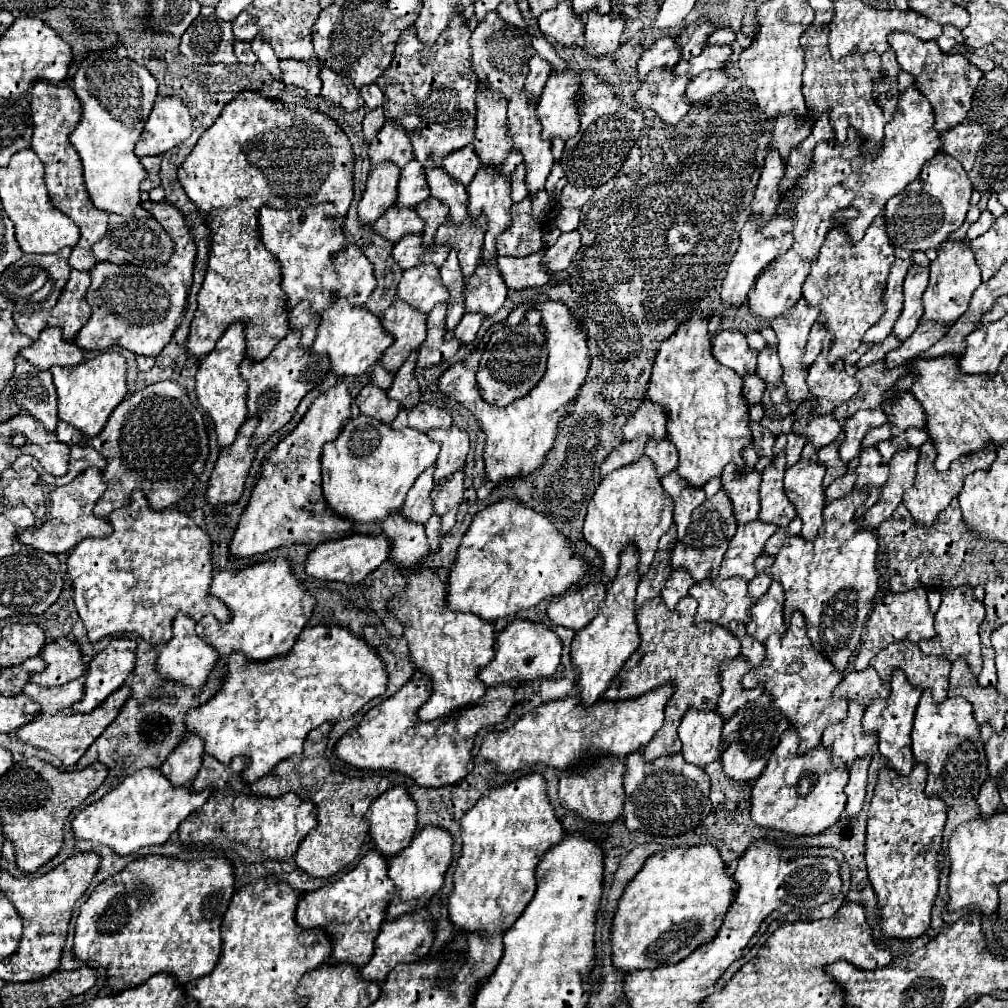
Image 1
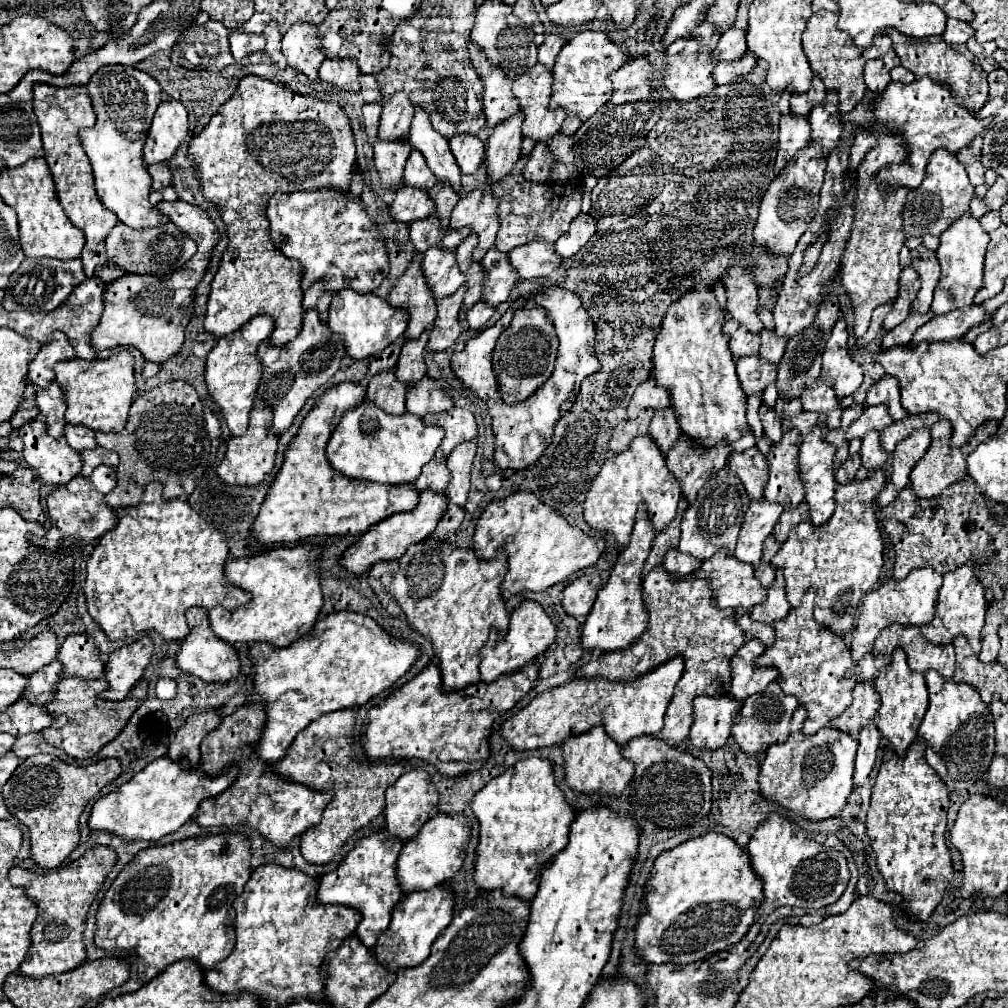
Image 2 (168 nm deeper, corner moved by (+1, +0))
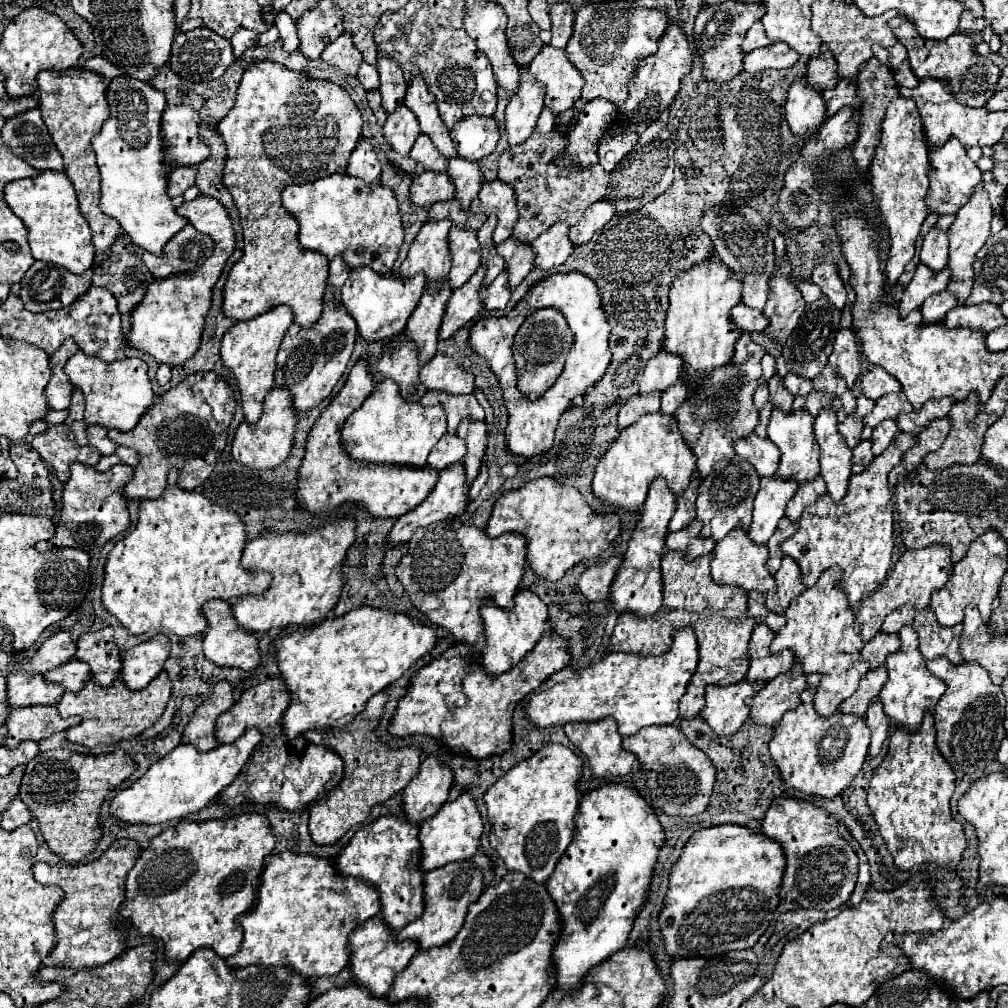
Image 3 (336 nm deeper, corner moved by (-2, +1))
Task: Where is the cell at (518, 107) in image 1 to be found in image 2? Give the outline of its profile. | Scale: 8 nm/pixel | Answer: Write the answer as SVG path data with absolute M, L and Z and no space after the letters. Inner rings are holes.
M536 63L530 71L520 75L512 83L512 93L520 103L520 111L524 113L522 135L532 139L534 143L550 141L562 127L566 115L562 111L548 111L552 87L552 73L546 71L540 63Z

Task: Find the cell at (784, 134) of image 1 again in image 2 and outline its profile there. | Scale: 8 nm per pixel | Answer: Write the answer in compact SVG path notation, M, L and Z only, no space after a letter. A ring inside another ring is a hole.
M814 75L810 89L808 89L806 93L796 95L796 97L790 99L790 111L792 111L792 115L796 115L796 117L800 117L800 115L802 115L802 117L808 117L810 111L812 111L824 97L826 97L826 89L822 87L822 81L818 81L816 75Z

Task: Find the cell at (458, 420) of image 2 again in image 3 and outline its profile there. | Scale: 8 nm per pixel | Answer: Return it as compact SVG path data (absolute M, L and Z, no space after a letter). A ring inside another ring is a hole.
M427 392L421 400L425 406L435 406L441 404L447 412L449 420L449 432L455 432L459 422L467 416L471 420L485 420L483 406L475 400L475 394L465 394L465 396L451 396L445 392Z

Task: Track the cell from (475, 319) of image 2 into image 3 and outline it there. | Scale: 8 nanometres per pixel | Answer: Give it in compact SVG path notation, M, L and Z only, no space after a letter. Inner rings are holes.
M503 272L497 276L485 290L483 290L485 308L489 310L503 310L507 302L511 300L511 288L509 288L509 274Z

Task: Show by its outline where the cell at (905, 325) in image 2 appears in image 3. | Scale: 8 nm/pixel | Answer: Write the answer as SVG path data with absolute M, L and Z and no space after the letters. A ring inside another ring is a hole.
M939 292L935 296L929 296L923 306L921 306L921 312L923 312L923 318L925 318L925 324L931 324L935 320L943 320L945 314L957 306L957 298L953 292Z

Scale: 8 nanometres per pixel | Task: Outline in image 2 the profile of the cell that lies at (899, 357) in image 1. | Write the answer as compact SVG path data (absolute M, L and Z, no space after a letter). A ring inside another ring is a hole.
M970 305L958 311L950 311L950 315L938 315L934 319L930 319L928 323L924 323L916 333L914 339L910 341L910 347L914 349L918 343L922 341L950 341L950 339L958 339L962 337L968 327L972 327L974 323L982 323L984 319L984 311L980 305Z

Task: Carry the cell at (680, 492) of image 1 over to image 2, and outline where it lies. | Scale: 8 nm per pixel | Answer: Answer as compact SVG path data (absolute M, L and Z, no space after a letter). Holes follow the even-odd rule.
M680 435L680 441L672 451L668 451L668 469L678 481L688 505L694 503L698 489L708 481L708 477L726 465L728 449L728 443L722 443L722 447L712 447L710 451L694 451L694 447L690 447L690 443Z

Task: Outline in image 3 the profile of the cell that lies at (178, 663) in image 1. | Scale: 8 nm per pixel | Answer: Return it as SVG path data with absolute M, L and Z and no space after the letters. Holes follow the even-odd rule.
M209 600L203 606L203 612L209 622L209 630L203 638L203 650L205 658L215 662L217 666L235 666L243 670L253 670L255 666L261 664L261 654L259 654L259 640L255 638L253 632L245 630L243 626L237 624L235 616L231 614L231 604L225 600Z

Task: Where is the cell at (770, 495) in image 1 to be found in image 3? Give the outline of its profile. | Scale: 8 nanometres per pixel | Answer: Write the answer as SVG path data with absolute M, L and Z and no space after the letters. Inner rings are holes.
M773 408L771 420L769 420L769 426L767 426L767 436L781 450L781 462L779 462L779 470L777 470L775 476L793 478L801 484L801 482L813 480L819 474L819 470L821 470L819 446L817 446L817 440L813 436L813 416L805 408L795 410L795 412L783 412L779 408Z

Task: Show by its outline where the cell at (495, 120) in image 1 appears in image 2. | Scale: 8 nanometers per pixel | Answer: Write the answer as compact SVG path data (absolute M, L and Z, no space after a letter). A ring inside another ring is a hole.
M472 43L468 45L472 65L476 67L482 83L484 83L484 113L486 113L486 127L494 129L496 125L504 123L506 119L518 113L518 101L512 95L512 81L498 71Z

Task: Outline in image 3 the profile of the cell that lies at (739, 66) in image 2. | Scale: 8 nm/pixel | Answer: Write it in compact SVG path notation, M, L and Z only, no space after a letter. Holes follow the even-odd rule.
M775 42L771 46L753 50L745 54L743 70L747 72L763 72L769 68L789 68L799 60L799 54L787 42Z

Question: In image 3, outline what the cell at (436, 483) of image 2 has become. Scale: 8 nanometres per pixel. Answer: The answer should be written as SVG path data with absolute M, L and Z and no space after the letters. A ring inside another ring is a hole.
M443 434L443 438L433 446L431 454L429 454L429 464L435 468L435 470L443 470L445 466L453 464L453 462L459 462L467 452L467 446L465 442L457 436L457 434Z

